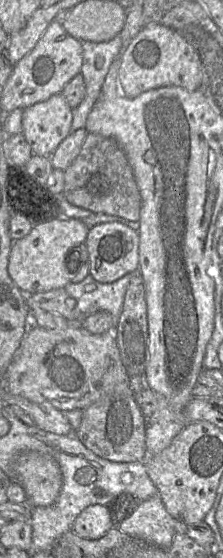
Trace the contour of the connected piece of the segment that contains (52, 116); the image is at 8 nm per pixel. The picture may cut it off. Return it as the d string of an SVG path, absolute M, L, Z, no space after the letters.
M62 93L23 109L22 133L33 154L50 157L72 131L72 108Z

